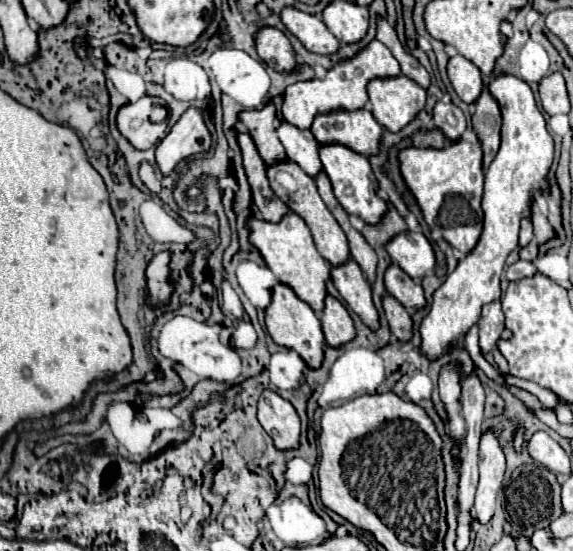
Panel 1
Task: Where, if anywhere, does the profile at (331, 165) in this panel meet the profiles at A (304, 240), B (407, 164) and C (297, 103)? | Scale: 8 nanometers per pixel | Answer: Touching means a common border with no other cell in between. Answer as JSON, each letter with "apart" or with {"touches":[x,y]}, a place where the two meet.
{"A":"apart","B":"apart","C":"apart"}

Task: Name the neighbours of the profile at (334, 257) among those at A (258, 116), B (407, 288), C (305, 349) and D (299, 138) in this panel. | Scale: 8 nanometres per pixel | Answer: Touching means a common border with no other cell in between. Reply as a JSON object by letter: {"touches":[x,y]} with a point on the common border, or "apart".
{"A":{"touches":[277,162]},"B":"apart","C":"apart","D":{"touches":[300,167]}}

